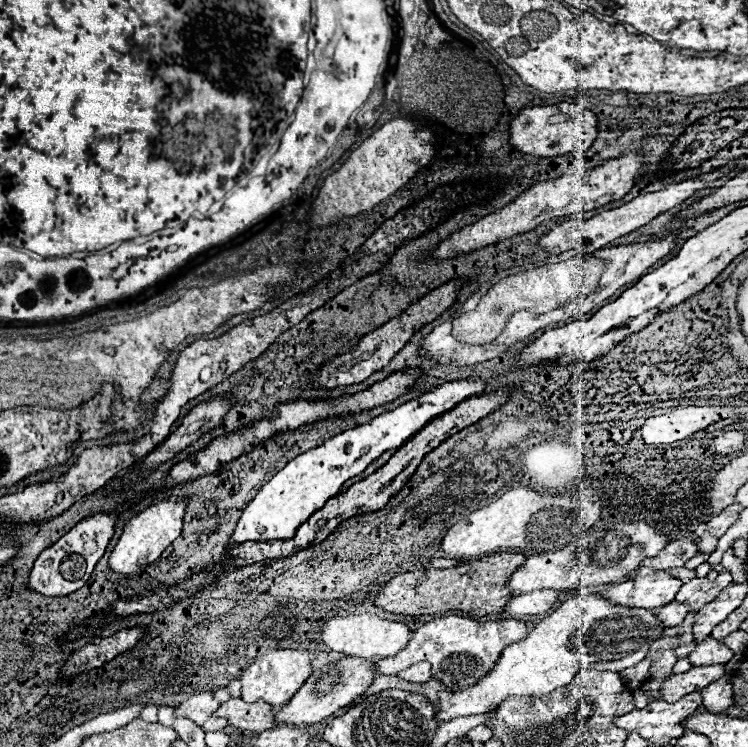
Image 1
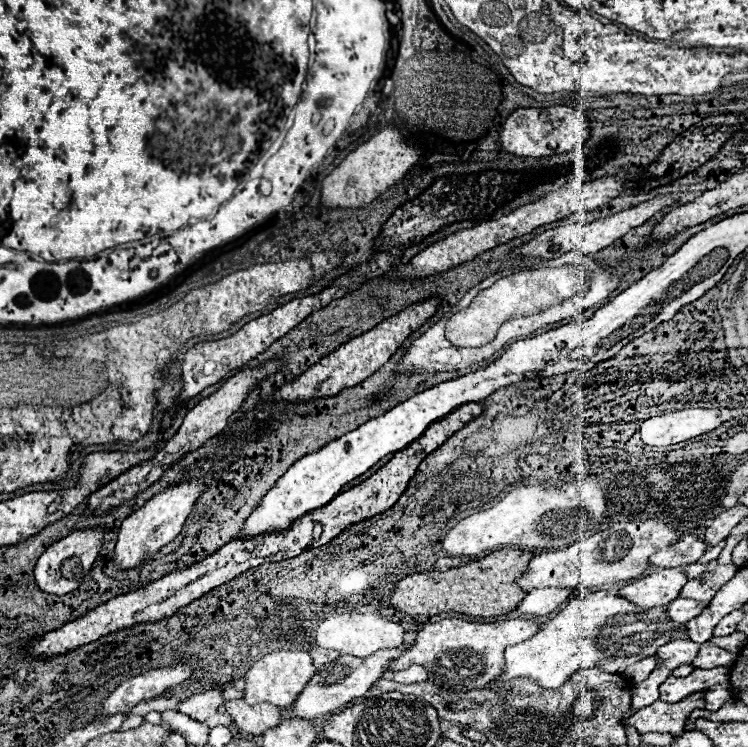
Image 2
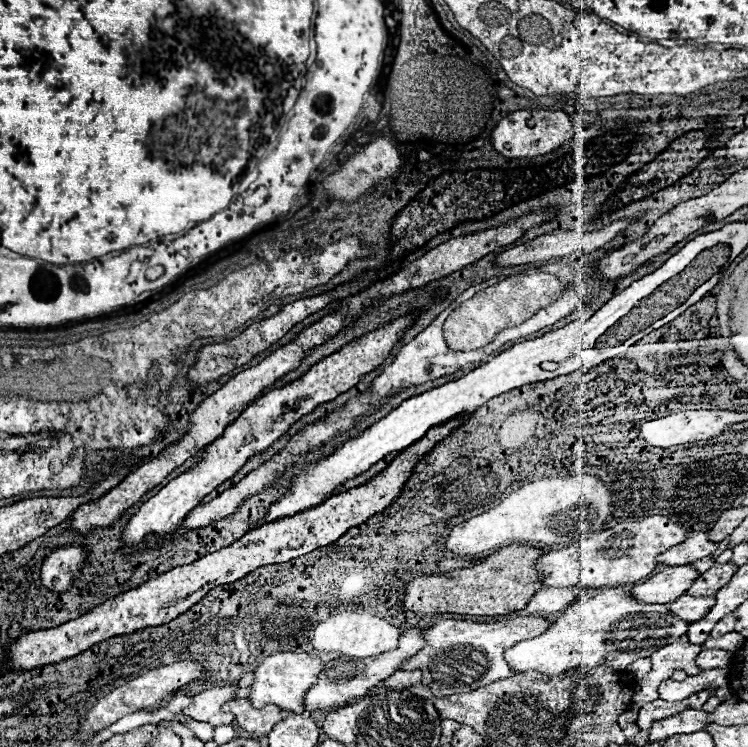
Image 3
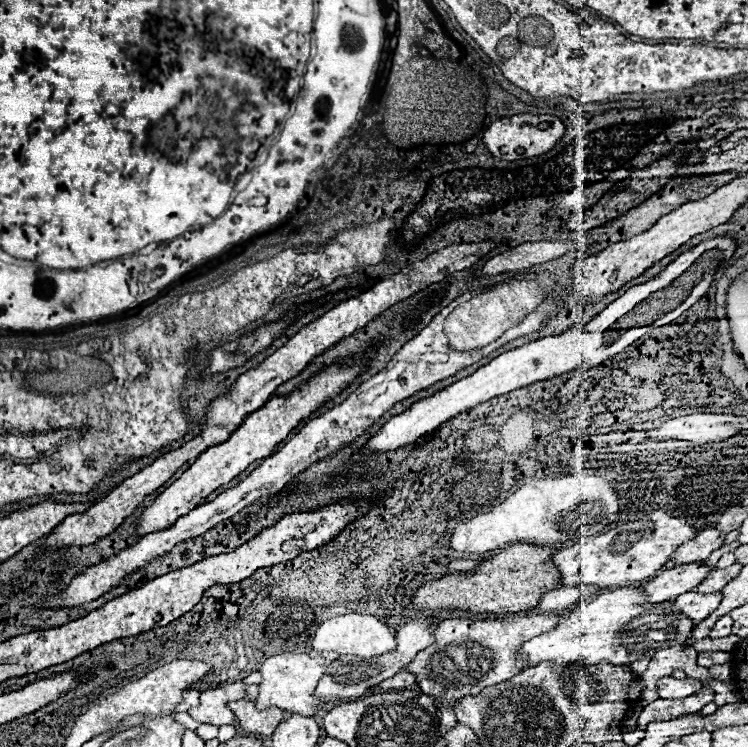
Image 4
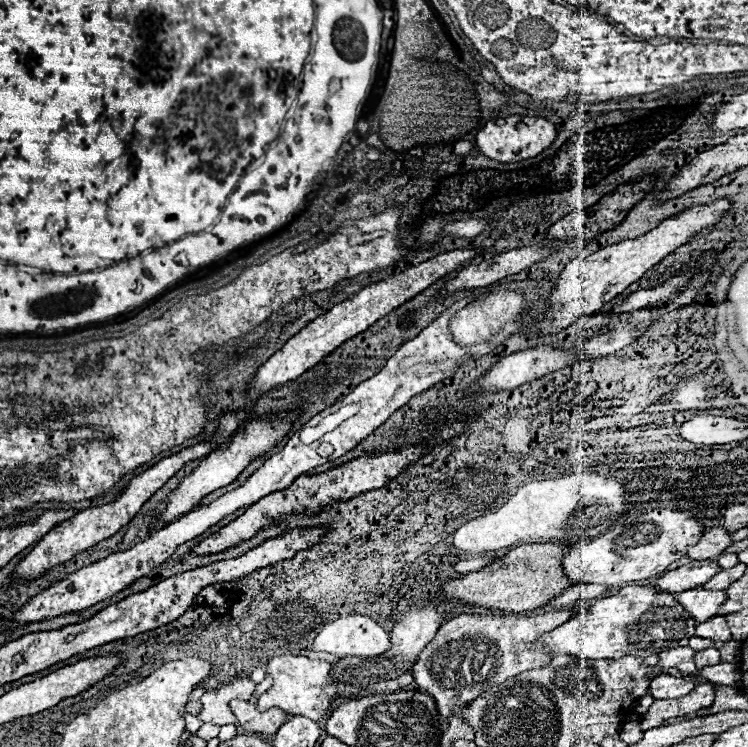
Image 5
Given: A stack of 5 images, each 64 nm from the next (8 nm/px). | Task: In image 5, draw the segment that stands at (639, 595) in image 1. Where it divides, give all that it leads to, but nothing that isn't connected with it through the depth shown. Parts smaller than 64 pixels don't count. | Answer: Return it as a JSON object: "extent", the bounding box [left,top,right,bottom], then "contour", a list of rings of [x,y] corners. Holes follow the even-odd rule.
{"extent":[652,560,722,594],"contour":[[[694,560],[682,564],[676,570],[666,570],[652,586],[658,592],[680,594],[684,590],[702,586],[704,582],[708,582],[708,578],[712,578],[712,574],[718,574],[720,570],[722,568],[714,560]]]}

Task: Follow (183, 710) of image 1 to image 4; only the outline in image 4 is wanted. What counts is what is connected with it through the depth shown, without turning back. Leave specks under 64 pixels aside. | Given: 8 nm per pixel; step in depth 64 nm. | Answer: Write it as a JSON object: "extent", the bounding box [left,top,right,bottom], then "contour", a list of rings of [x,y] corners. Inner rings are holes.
{"extent":[188,682,246,726],"contour":[[[234,682],[234,684],[226,684],[222,688],[204,690],[200,694],[200,704],[196,708],[188,710],[188,714],[202,724],[214,724],[214,726],[234,724],[236,718],[230,712],[228,702],[244,698],[244,688],[246,686],[242,682]]]}

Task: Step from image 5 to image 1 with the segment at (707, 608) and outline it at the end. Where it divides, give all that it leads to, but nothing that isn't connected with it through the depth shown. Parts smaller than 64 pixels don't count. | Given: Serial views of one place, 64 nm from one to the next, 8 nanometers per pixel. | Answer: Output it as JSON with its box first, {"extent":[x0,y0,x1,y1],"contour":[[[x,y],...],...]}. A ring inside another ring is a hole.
{"extent":[656,600,690,628],"contour":[[[674,600],[668,606],[664,606],[656,618],[660,618],[664,628],[672,628],[672,626],[678,626],[686,618],[688,612],[690,612],[690,608],[686,604],[680,604]]]}

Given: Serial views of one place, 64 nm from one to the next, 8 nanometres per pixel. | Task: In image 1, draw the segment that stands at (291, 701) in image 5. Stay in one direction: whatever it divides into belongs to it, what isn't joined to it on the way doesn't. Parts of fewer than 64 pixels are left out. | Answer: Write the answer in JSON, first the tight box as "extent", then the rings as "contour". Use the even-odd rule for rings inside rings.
{"extent":[240,650,312,708],"contour":[[[272,650],[266,656],[256,658],[240,676],[242,682],[242,700],[244,702],[254,702],[254,700],[266,700],[270,706],[280,708],[284,706],[296,690],[308,680],[312,674],[312,654],[302,652],[302,650]]]}

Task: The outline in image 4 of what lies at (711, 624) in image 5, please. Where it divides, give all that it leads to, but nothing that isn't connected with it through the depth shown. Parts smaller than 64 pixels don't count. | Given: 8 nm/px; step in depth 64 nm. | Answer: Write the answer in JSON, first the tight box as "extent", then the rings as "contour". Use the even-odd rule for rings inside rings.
{"extent":[710,618,732,638],"contour":[[[720,618],[714,628],[710,630],[710,638],[724,638],[730,634],[730,628],[732,628],[732,618]]]}

